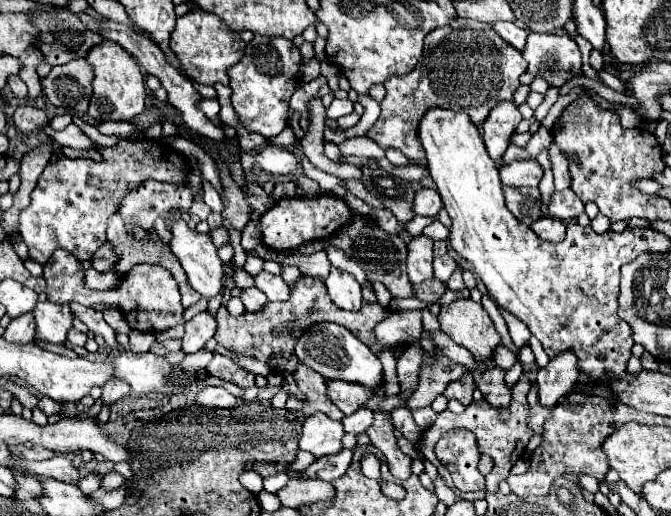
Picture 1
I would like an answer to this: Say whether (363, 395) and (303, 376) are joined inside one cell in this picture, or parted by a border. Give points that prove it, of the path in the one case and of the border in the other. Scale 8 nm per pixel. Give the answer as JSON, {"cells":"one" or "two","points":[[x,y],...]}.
{"cells":"two","points":[[326,381],[326,393],[328,401],[333,402],[334,407],[336,407],[336,409],[339,409],[344,415]]}

